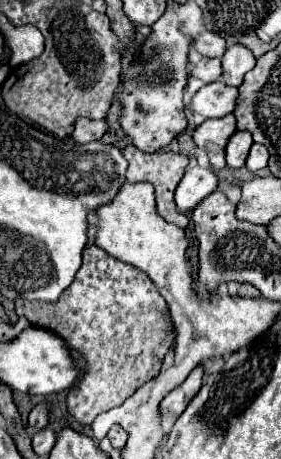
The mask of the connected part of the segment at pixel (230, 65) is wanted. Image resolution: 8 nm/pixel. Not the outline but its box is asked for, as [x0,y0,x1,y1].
[223,45,255,87]

